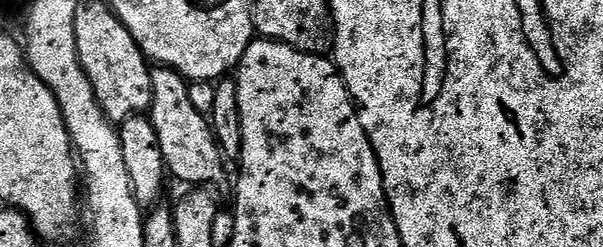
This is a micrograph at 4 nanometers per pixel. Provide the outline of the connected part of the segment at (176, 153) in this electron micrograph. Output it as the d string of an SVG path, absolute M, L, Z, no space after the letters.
M153 67L150 119L162 146L162 158L167 164L167 171L188 184L184 186L212 186L215 180L223 178L225 161L216 143L216 135L212 133L209 117L194 110L194 102L190 102L188 85L189 81L173 68Z

